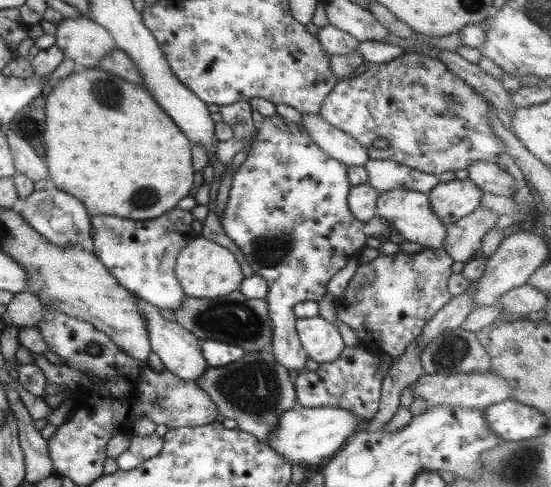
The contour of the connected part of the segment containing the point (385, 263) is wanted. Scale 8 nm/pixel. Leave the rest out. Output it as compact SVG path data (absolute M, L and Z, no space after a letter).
M443 247L424 248L423 251L413 254L379 253L365 265L357 265L341 297L334 299L335 317L355 333L361 348L385 353L393 359L398 358L409 343L420 337L422 327L451 299L452 295L447 291L447 283L452 274L451 263L453 260Z

